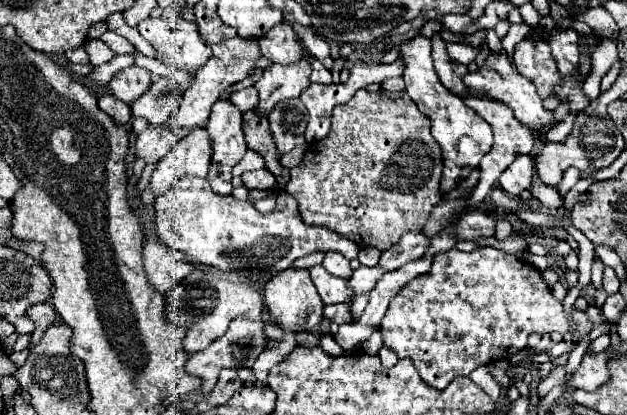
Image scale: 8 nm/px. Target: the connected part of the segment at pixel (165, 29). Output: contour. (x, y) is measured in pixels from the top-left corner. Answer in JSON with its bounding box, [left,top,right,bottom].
[138,18,210,72]

